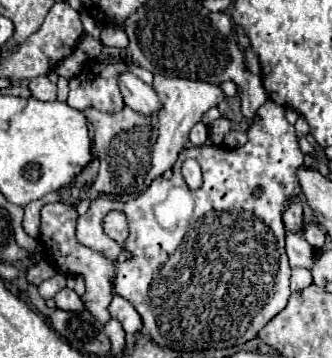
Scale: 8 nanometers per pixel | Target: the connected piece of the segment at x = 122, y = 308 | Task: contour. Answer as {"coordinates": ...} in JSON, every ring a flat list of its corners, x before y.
{"coordinates":[[114,296,112,302,110,302,110,306,108,306,108,310,110,310,110,316,116,318,122,324,124,330,138,332,142,328,142,318,138,316,136,308,126,298]]}

